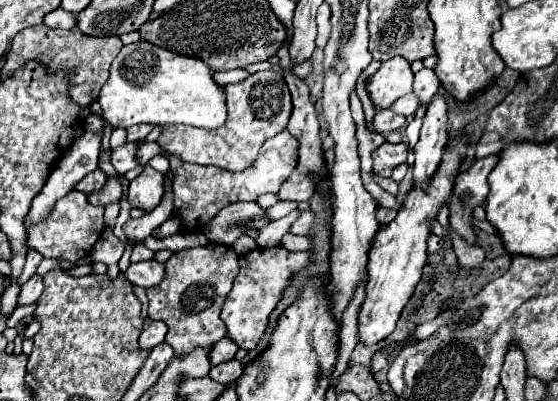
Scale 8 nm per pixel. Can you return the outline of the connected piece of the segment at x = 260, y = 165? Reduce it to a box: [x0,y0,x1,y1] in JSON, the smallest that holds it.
[173,129,299,229]

